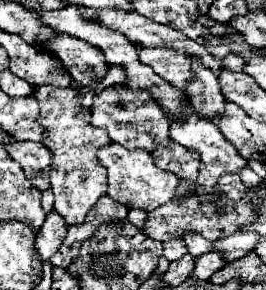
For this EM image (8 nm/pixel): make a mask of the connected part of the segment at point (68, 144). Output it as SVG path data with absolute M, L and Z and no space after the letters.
M38 87L32 91L40 105L38 123L44 125L45 139L42 142L50 147L54 155L54 169L50 171L52 193L56 197L54 211L60 213L68 225L80 225L86 219L86 213L94 203L106 193L106 169L100 165L96 151L104 145L110 145L110 137L104 129L98 129L90 123L90 107L84 107L76 101L76 87Z

